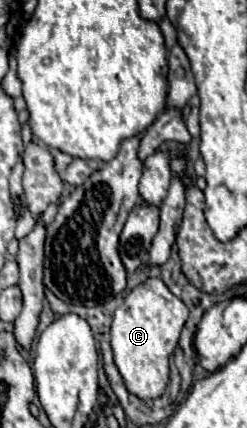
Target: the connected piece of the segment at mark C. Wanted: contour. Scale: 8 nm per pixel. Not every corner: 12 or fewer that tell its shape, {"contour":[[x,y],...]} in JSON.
{"contour":[[160,278],[124,296],[110,338],[132,394],[158,398],[186,304]]}

